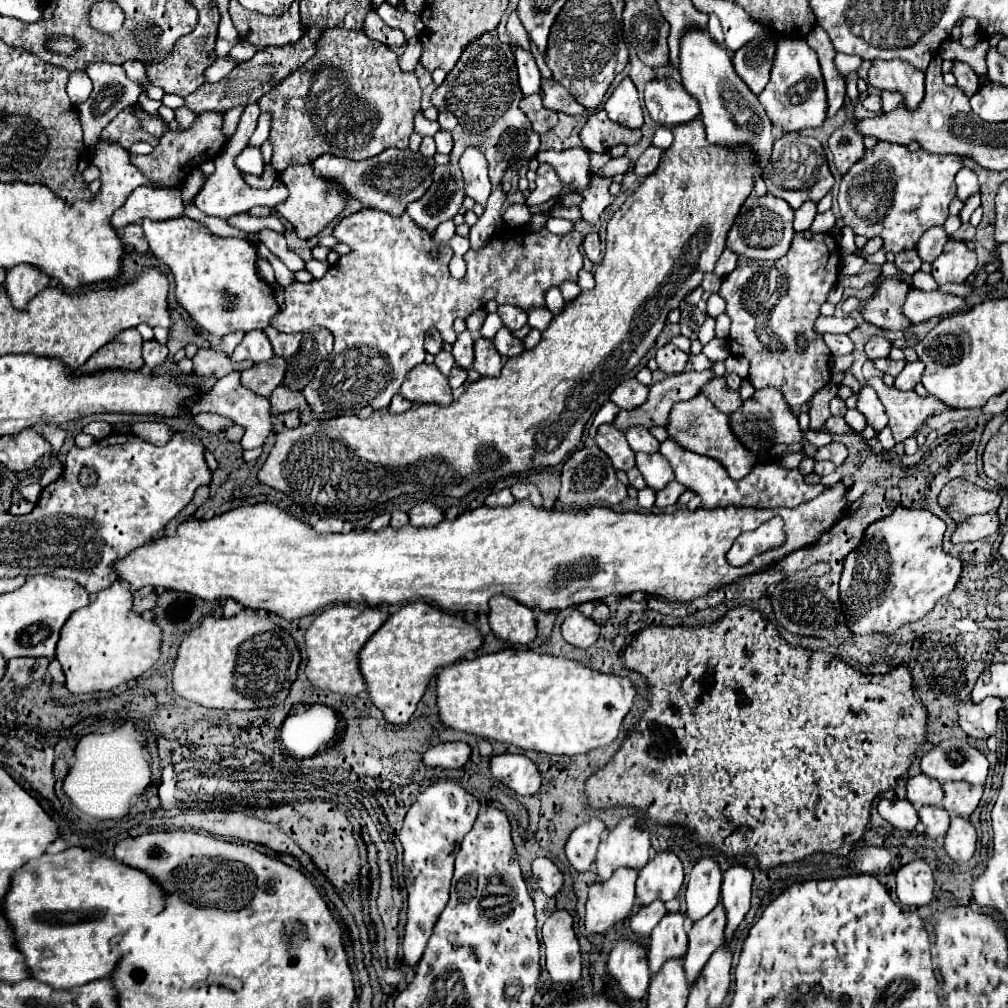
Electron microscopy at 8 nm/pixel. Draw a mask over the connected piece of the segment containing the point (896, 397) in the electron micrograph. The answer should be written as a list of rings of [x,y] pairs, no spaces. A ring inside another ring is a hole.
[[[881,377],[869,379],[867,385],[877,391],[881,403],[885,405],[885,411],[889,415],[889,427],[897,443],[903,443],[907,437],[911,437],[911,433],[915,433],[935,409],[947,409],[947,405],[931,395],[923,399],[915,391],[903,393],[895,387],[887,387]]]

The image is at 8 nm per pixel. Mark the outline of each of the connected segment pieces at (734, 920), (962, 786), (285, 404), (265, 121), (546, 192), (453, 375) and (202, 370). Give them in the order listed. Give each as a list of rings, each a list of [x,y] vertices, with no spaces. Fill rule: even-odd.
[[[741,865],[729,867],[723,875],[723,887],[721,887],[721,903],[725,907],[727,915],[727,927],[725,927],[725,943],[723,947],[729,949],[733,931],[743,921],[745,913],[749,911],[751,903],[751,881],[753,875]]]
[[[951,781],[943,785],[945,791],[945,799],[943,799],[943,809],[949,811],[951,815],[959,815],[959,817],[969,817],[981,795],[983,795],[983,787],[975,787],[963,781]]]
[[[277,387],[269,397],[271,415],[283,415],[283,413],[289,413],[291,409],[297,409],[297,399],[301,399],[301,393],[289,391],[285,387]]]
[[[263,113],[263,115],[259,117],[259,123],[257,123],[257,127],[255,127],[255,133],[253,133],[251,139],[249,139],[249,145],[253,145],[253,147],[261,147],[261,145],[267,141],[269,125],[271,125],[271,115]]]
[[[541,163],[539,169],[537,169],[535,189],[529,193],[527,203],[529,205],[541,205],[541,203],[555,198],[559,193],[559,189],[561,189],[561,183],[557,179],[555,169],[549,163]]]
[[[453,365],[451,373],[449,373],[449,385],[455,389],[455,387],[463,385],[465,381],[467,381],[467,371],[461,369],[461,367],[457,367],[457,365]]]
[[[201,349],[193,357],[193,373],[201,379],[211,379],[211,377],[221,379],[223,375],[227,375],[231,371],[245,371],[251,365],[253,365],[251,361],[233,363],[225,353],[213,351],[213,349]]]

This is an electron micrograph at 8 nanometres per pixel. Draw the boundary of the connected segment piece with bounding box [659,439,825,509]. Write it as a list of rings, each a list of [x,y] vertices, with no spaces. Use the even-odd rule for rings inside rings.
[[[667,439],[661,443],[659,453],[665,455],[665,459],[671,463],[675,471],[675,479],[689,491],[697,493],[701,497],[703,509],[715,509],[715,507],[755,507],[755,509],[773,509],[773,507],[797,507],[805,501],[815,499],[819,493],[825,491],[823,483],[807,485],[803,481],[803,475],[799,469],[787,469],[779,465],[777,461],[759,461],[751,469],[751,473],[739,481],[733,481],[723,465],[711,457],[695,455],[683,447],[679,447],[675,441]]]

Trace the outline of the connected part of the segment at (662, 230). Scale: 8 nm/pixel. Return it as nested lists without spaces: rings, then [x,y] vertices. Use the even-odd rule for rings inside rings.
[[[693,119],[691,123],[683,123],[679,127],[673,129],[673,143],[671,147],[663,153],[663,159],[657,167],[655,173],[647,175],[641,185],[635,189],[633,195],[627,197],[627,201],[613,213],[613,217],[607,223],[607,247],[605,247],[605,257],[599,263],[597,271],[595,271],[595,287],[591,291],[583,291],[577,299],[569,301],[561,315],[553,317],[551,325],[547,331],[543,331],[543,337],[539,341],[537,347],[521,353],[519,357],[511,357],[507,359],[507,363],[501,369],[499,377],[481,377],[475,383],[471,383],[465,393],[455,399],[451,405],[447,407],[437,407],[437,405],[419,405],[415,409],[409,409],[405,413],[393,415],[387,411],[375,411],[371,413],[367,419],[359,419],[355,415],[343,415],[343,417],[335,417],[335,419],[315,419],[307,425],[299,425],[297,429],[285,429],[277,435],[275,445],[269,453],[269,457],[265,459],[265,463],[259,469],[257,479],[267,485],[273,487],[285,495],[289,495],[295,503],[299,503],[303,509],[307,509],[309,513],[315,513],[319,517],[335,517],[339,513],[355,513],[355,511],[367,511],[379,503],[385,503],[387,499],[399,497],[403,493],[417,493],[417,491],[437,491],[443,493],[447,497],[455,497],[461,499],[467,493],[471,493],[473,489],[477,489],[479,485],[487,483],[485,475],[491,475],[493,479],[501,479],[501,477],[509,477],[513,473],[525,473],[531,469],[539,469],[539,467],[551,467],[561,463],[569,451],[573,451],[583,435],[583,427],[589,421],[591,413],[599,409],[597,397],[599,391],[605,393],[607,389],[611,389],[611,385],[619,383],[629,371],[633,371],[639,361],[645,357],[645,353],[651,349],[651,345],[655,343],[657,335],[661,333],[663,325],[667,323],[667,315],[677,309],[681,305],[681,301],[701,285],[701,277],[705,271],[713,271],[719,255],[725,249],[725,239],[727,239],[727,231],[731,229],[741,203],[749,197],[751,189],[753,189],[753,171],[757,171],[755,167],[755,159],[751,157],[751,153],[747,149],[741,151],[727,151],[723,147],[715,147],[711,143],[707,143],[705,139],[705,131],[703,131],[703,123],[701,119]],[[315,475],[317,477],[327,477],[327,483],[315,483]]]

